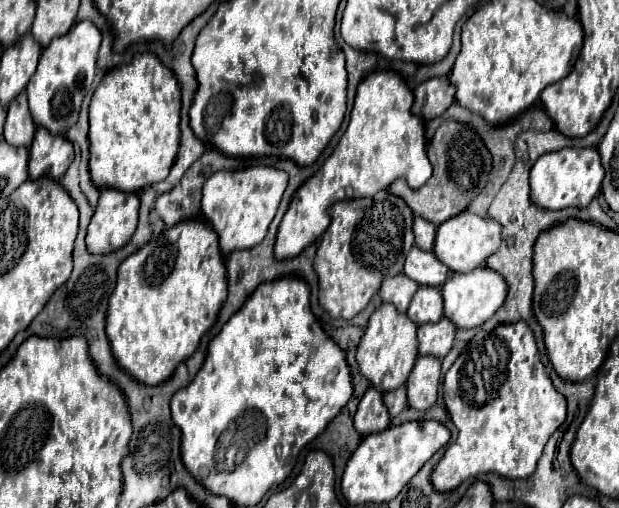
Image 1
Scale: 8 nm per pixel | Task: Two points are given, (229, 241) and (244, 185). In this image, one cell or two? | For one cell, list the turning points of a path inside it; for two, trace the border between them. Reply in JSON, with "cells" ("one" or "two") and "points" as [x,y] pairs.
{"cells":"one","points":[[227,239]]}

